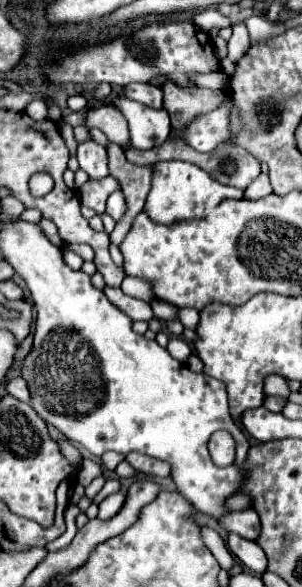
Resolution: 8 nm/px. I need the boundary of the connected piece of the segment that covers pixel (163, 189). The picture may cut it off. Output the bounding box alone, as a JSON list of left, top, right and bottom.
[145,161,243,223]

